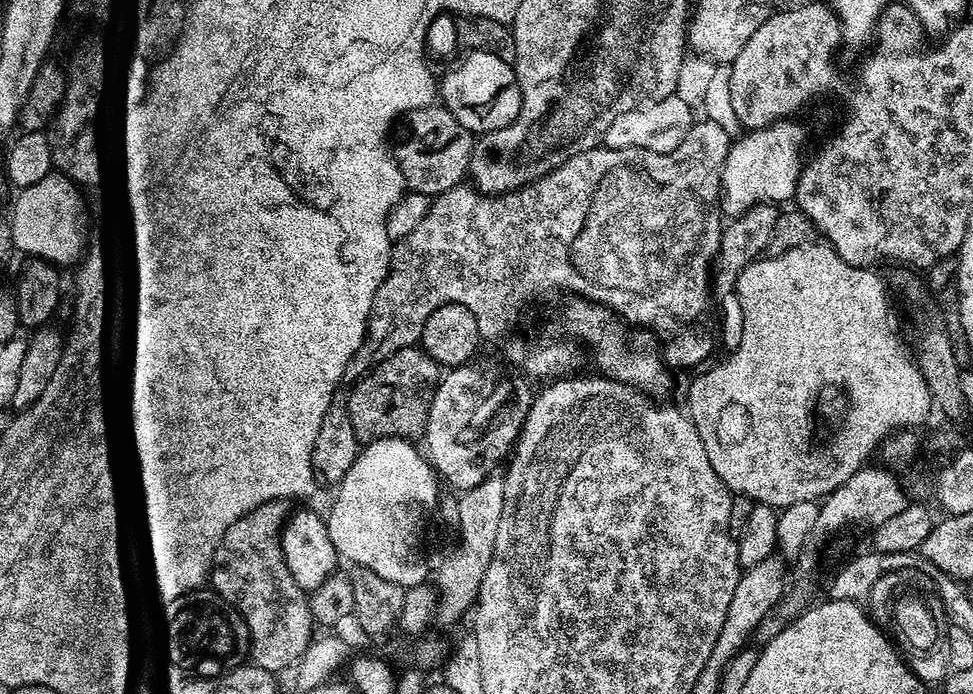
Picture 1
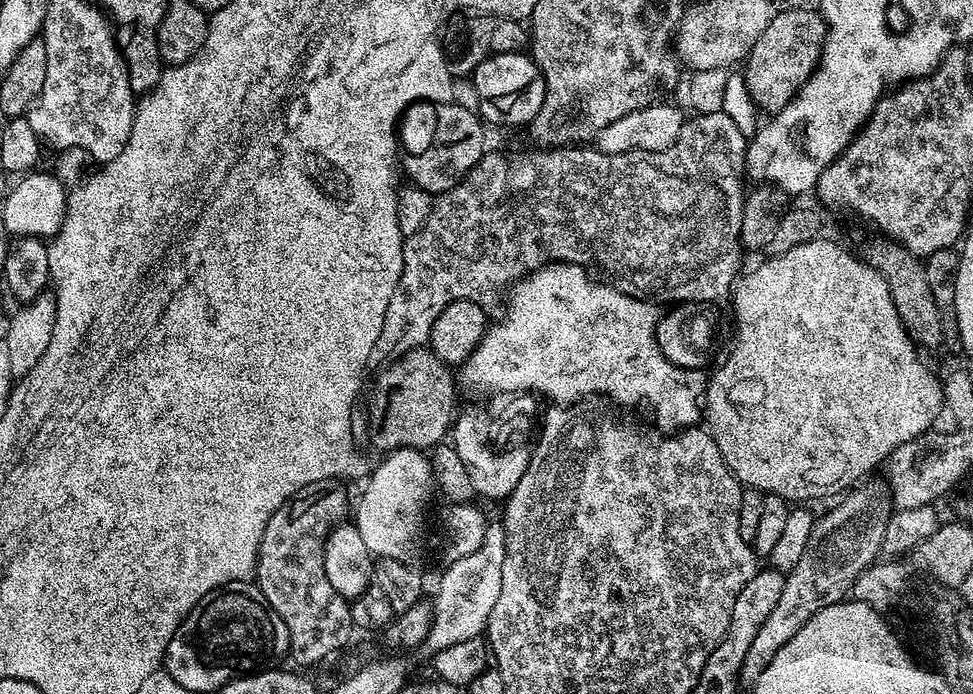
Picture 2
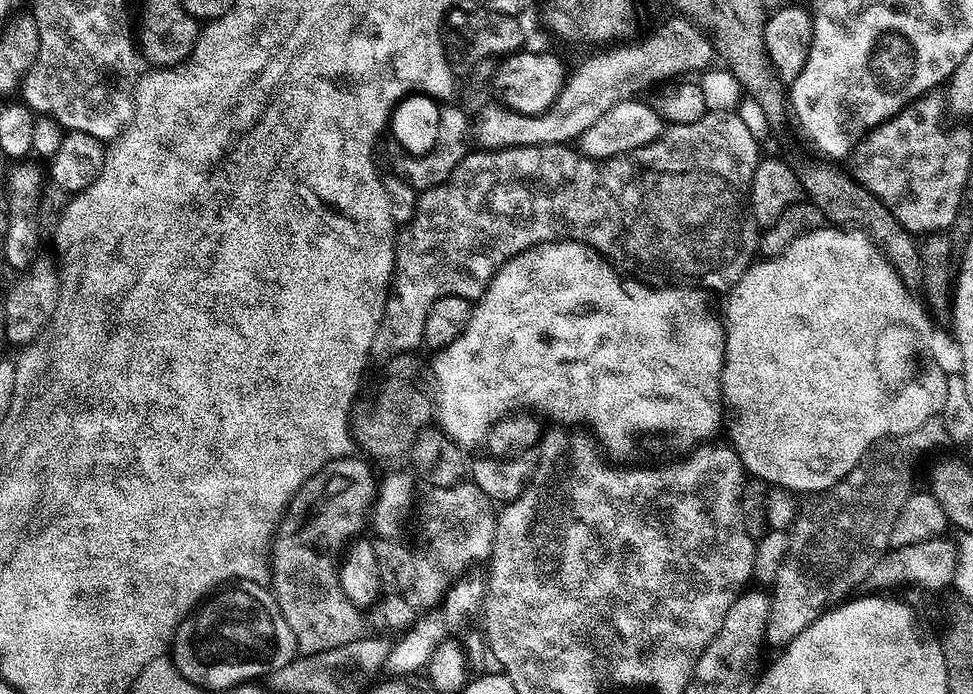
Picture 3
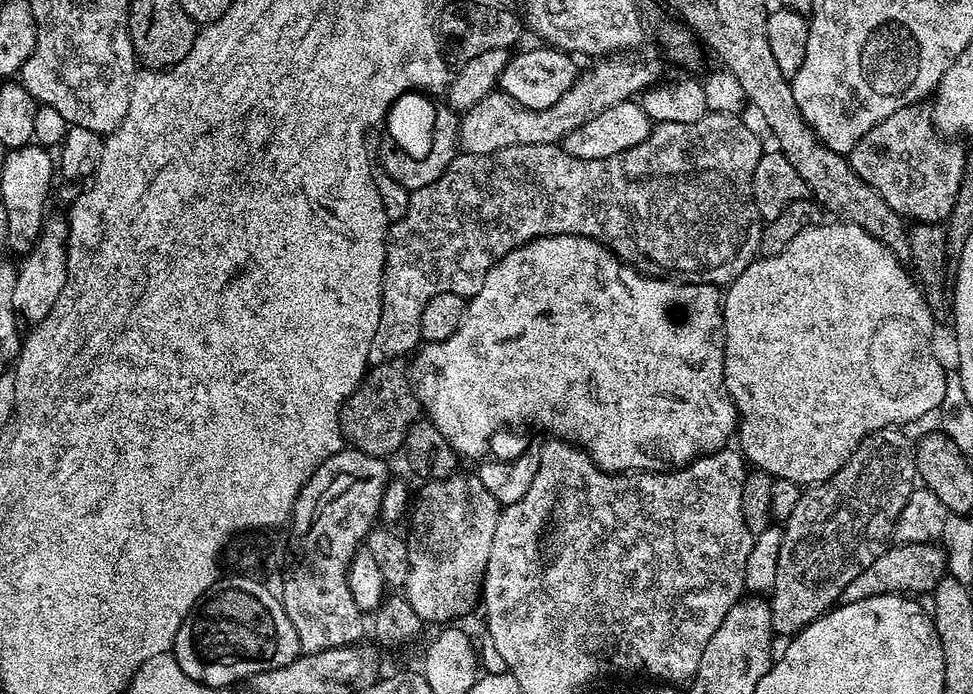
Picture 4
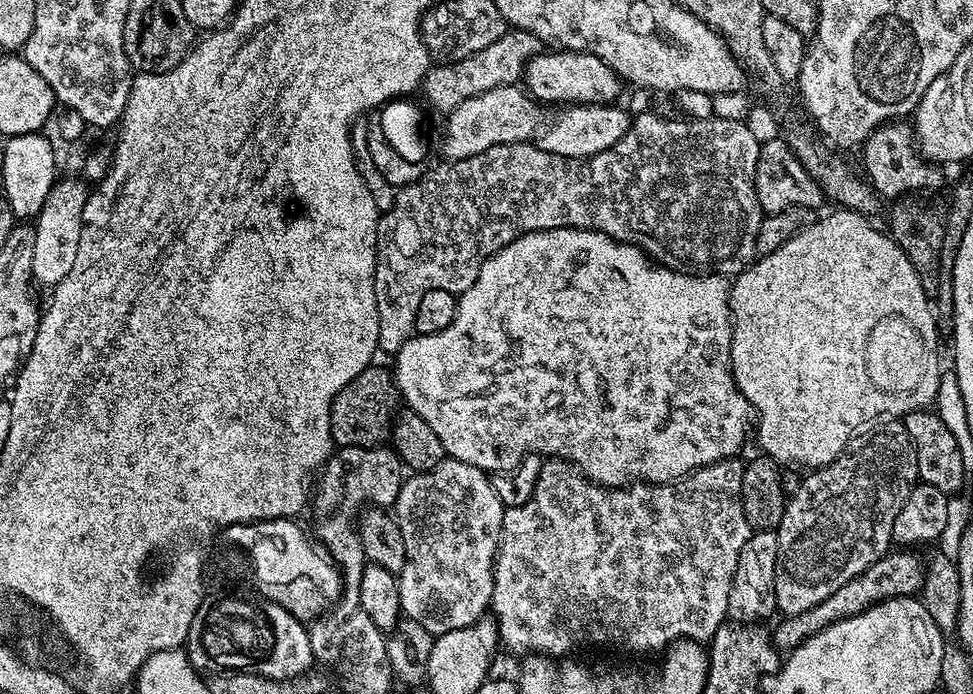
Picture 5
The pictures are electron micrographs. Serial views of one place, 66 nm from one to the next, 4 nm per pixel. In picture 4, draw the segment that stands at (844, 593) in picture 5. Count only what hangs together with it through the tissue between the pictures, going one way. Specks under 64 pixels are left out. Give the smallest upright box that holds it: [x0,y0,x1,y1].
[842,543,946,604]

